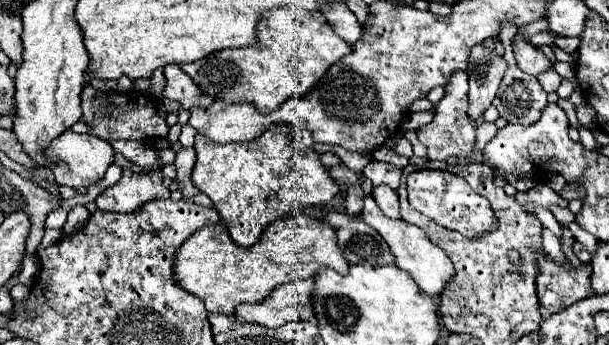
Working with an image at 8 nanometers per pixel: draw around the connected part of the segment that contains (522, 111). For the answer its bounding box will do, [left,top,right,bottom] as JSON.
[494,40,548,124]

